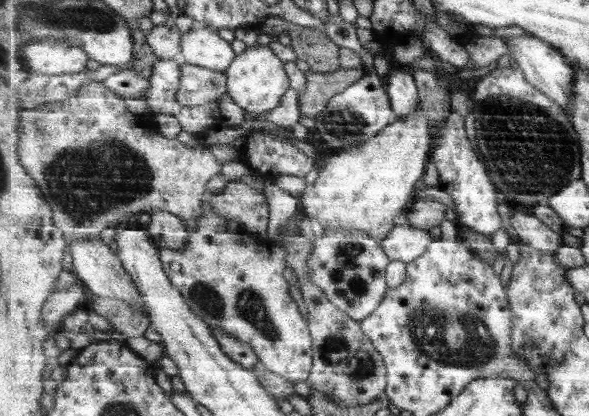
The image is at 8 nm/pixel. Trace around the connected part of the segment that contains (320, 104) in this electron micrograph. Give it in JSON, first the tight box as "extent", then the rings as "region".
{"extent":[299,67,367,119],"region":[[[364,67],[358,69],[341,68],[330,73],[307,71],[305,74],[306,87],[304,93],[299,95],[300,112],[302,112],[302,116],[316,119],[328,107],[332,97],[336,97],[346,88],[354,85],[367,74],[367,71]]]}

